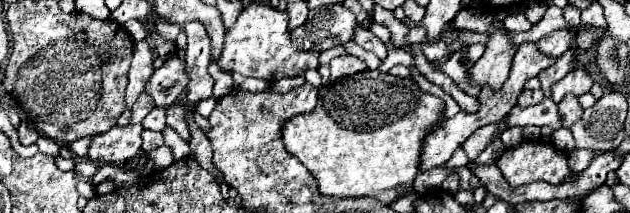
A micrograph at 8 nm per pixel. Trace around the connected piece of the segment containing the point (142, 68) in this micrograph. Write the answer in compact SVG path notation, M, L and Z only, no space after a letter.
M138 41L134 45L134 59L132 59L130 75L128 75L128 89L126 89L126 107L128 109L138 99L138 95L144 91L144 85L148 83L150 75L154 73L152 61L154 61L154 53L152 53L150 45L146 41Z

